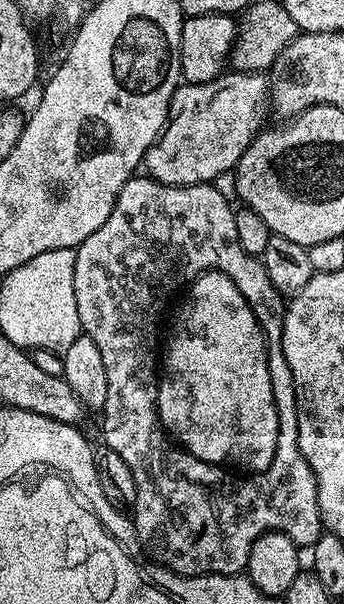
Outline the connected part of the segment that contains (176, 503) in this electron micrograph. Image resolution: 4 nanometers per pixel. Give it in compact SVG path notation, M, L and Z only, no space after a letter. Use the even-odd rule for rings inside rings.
M134 176L130 178L127 184L123 184L123 192L119 192L119 196L115 200L115 208L111 208L111 216L107 216L107 220L103 220L102 226L95 228L95 232L91 232L91 236L87 236L87 240L83 240L80 246L76 247L77 255L73 265L73 275L75 276L75 304L79 308L79 320L81 321L82 331L87 336L91 336L91 340L95 340L95 344L99 344L99 352L103 356L103 368L107 368L107 400L105 401L105 409L100 411L99 414L101 430L105 433L103 442L104 445L115 448L115 452L119 452L119 456L123 456L123 460L127 460L127 468L131 468L131 476L135 476L135 492L137 495L131 507L131 517L135 528L139 532L140 549L144 553L146 550L153 557L152 561L154 563L171 568L180 574L228 574L230 576L237 576L244 571L249 559L249 553L251 552L251 544L255 544L255 540L259 540L259 536L263 536L272 530L278 530L289 537L298 548L312 548L323 533L323 527L321 525L315 476L311 472L311 466L307 464L303 452L299 452L299 420L297 419L297 401L295 400L295 380L291 376L291 364L287 364L287 356L283 356L281 337L283 336L283 320L285 319L287 302L282 294L277 291L275 284L271 284L271 276L267 276L267 268L261 263L260 257L243 252L243 248L239 244L239 232L235 229L234 207L229 207L229 202L225 199L224 192L216 190L215 187L216 185L213 184L168 186L162 182L156 182L148 176ZM209 270L223 272L223 276L231 279L235 284L235 288L239 288L239 292L243 292L243 300L247 300L247 304L251 304L251 312L255 312L265 337L265 343L267 344L269 371L271 372L271 392L275 396L277 415L279 416L279 436L277 437L277 447L275 448L275 456L271 460L271 464L264 472L253 472L248 476L242 476L240 473L237 473L238 475L228 474L225 471L228 469L224 465L216 462L204 462L195 457L194 454L187 453L184 448L178 445L166 433L161 425L161 418L157 414L157 384L159 381L157 314L164 312L165 305L169 302L169 297L181 285L182 289L186 284L195 281L200 274L205 274Z

